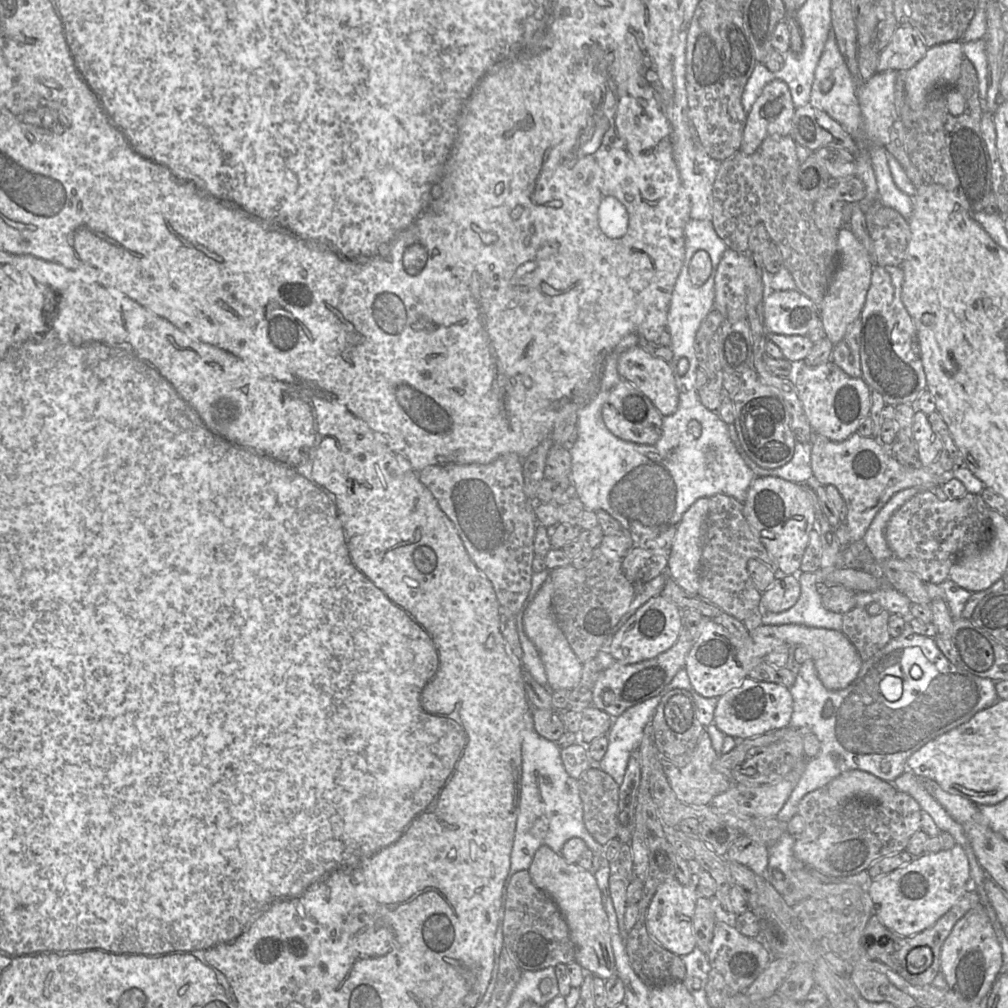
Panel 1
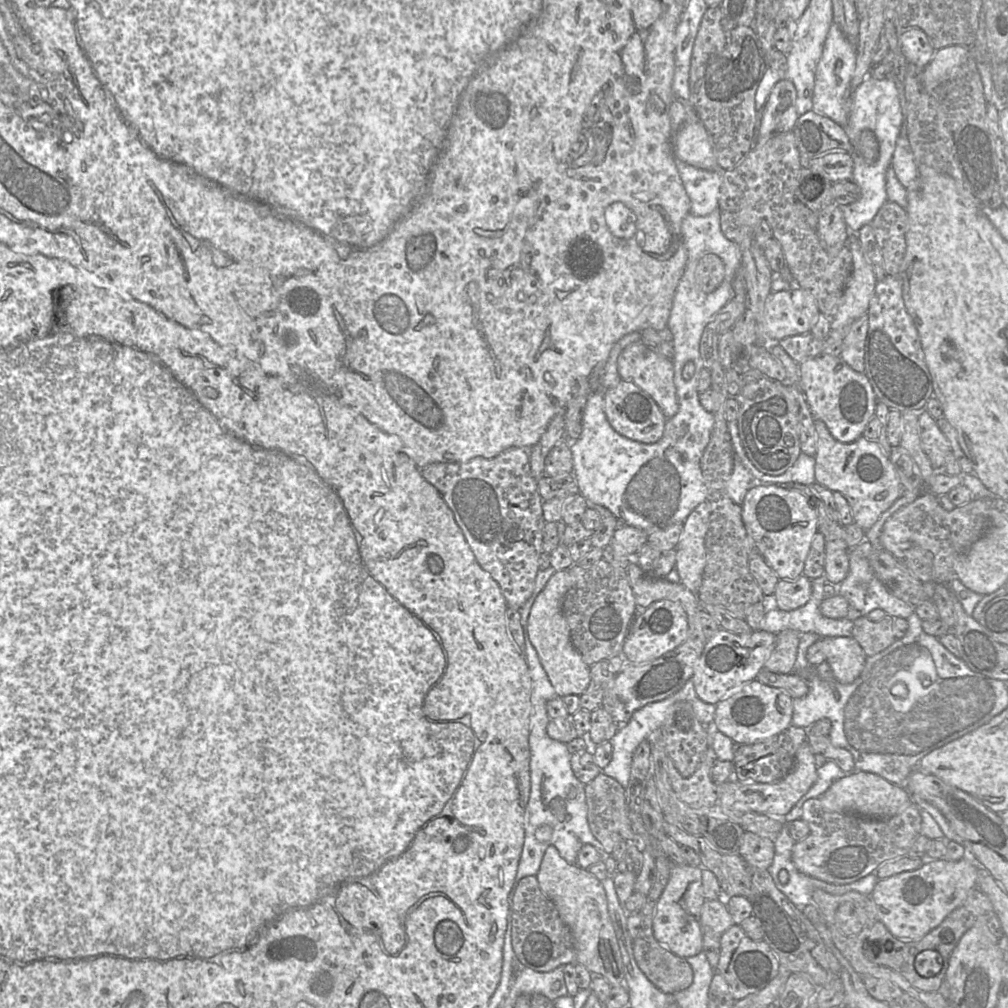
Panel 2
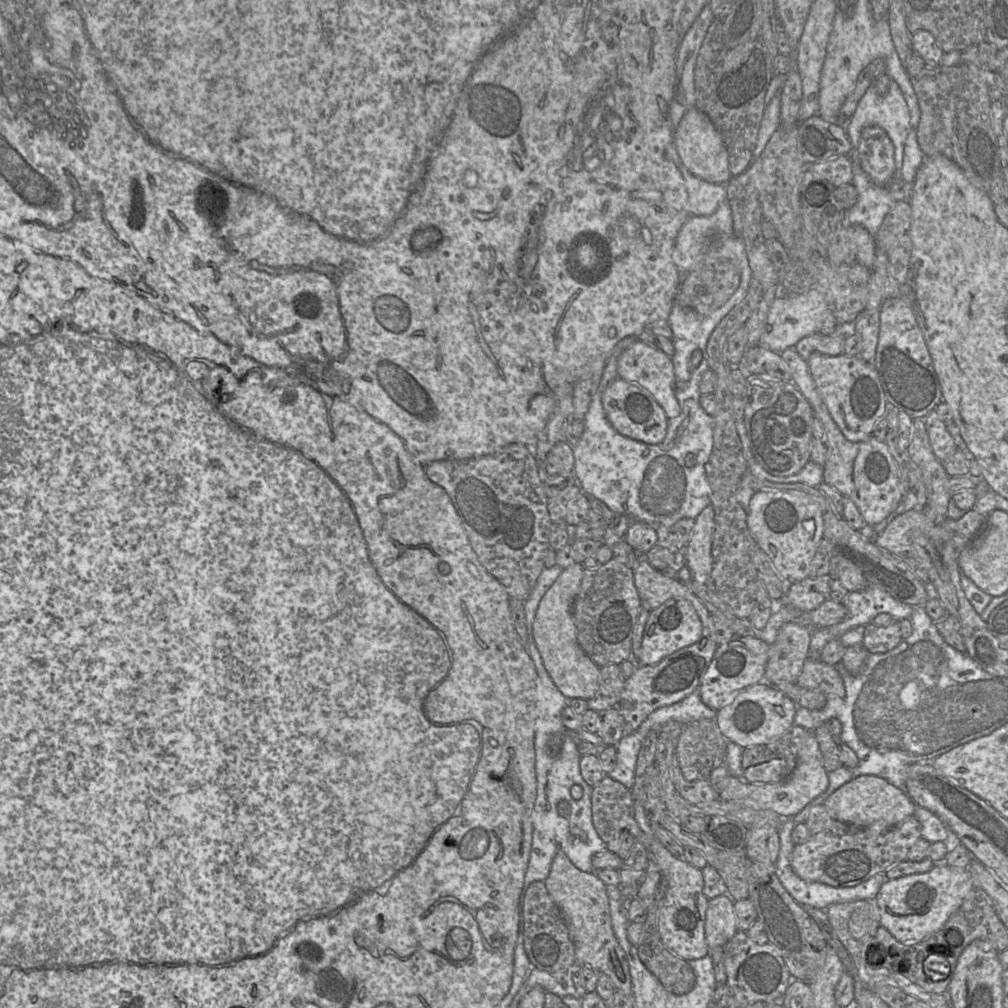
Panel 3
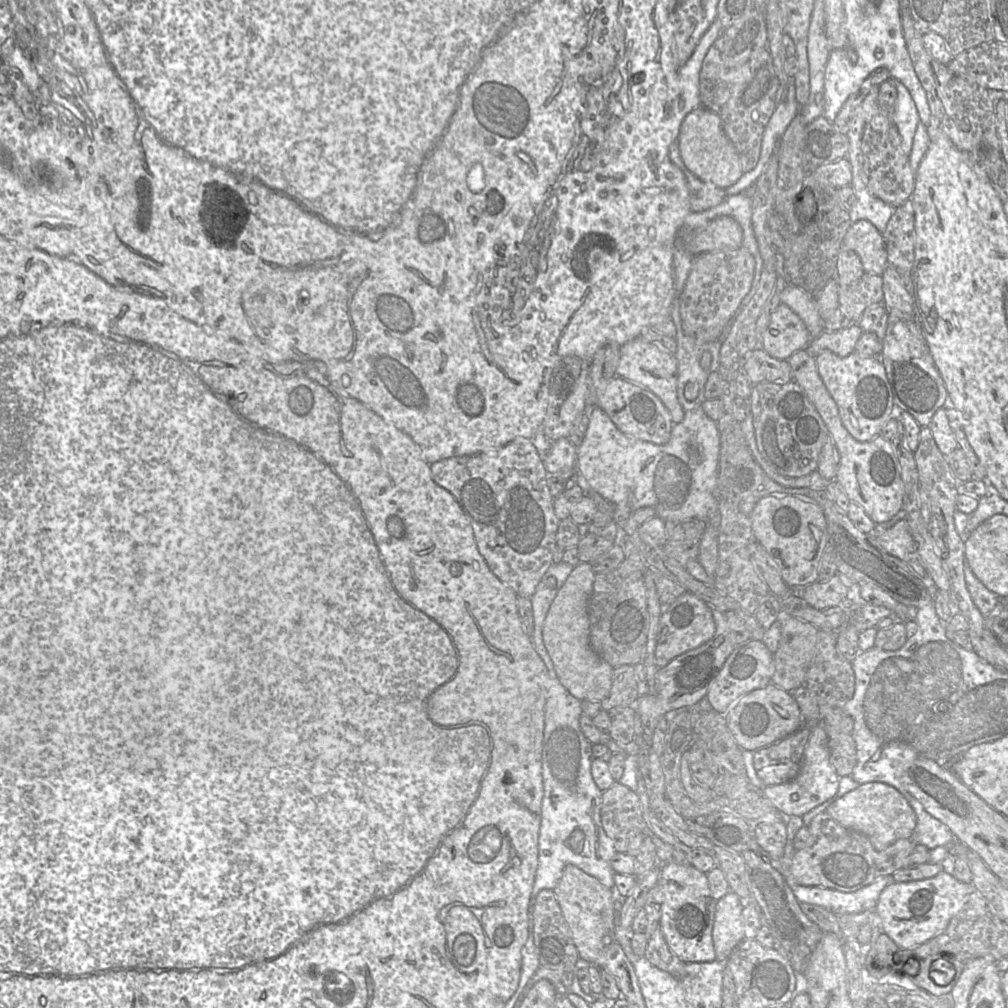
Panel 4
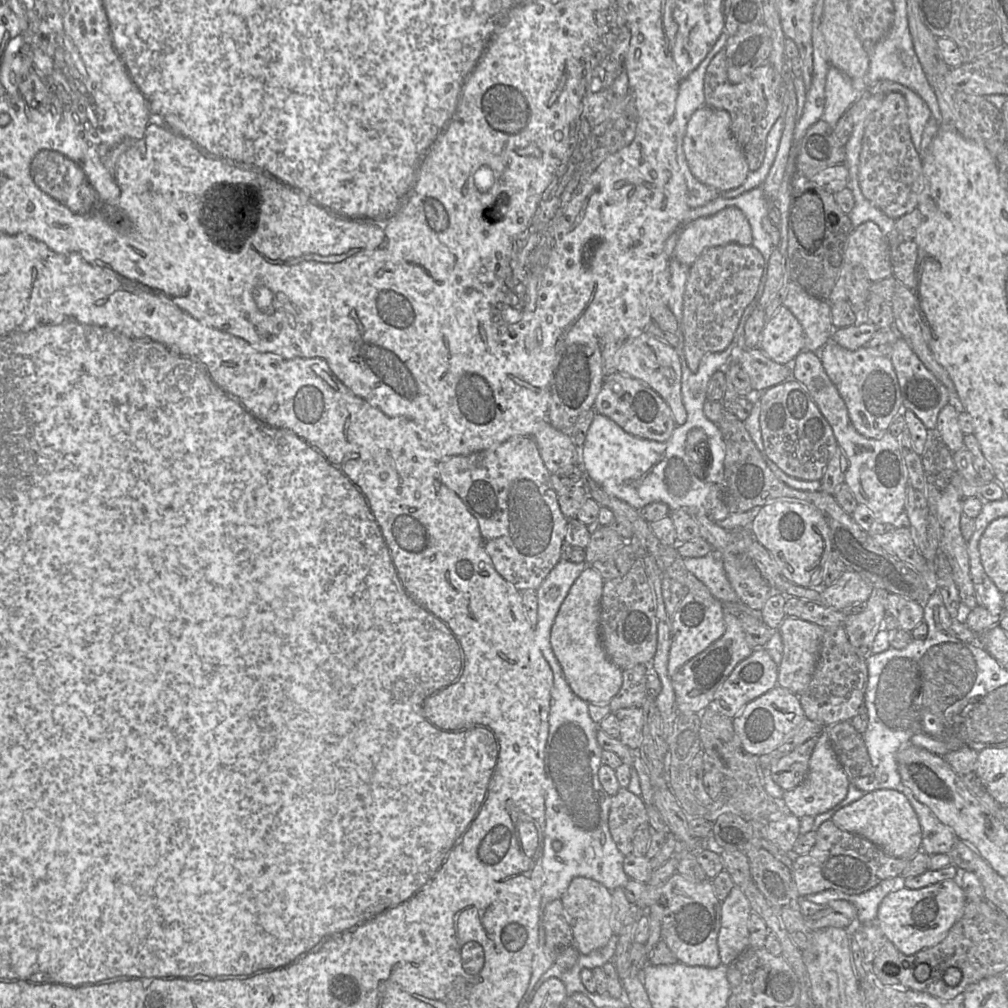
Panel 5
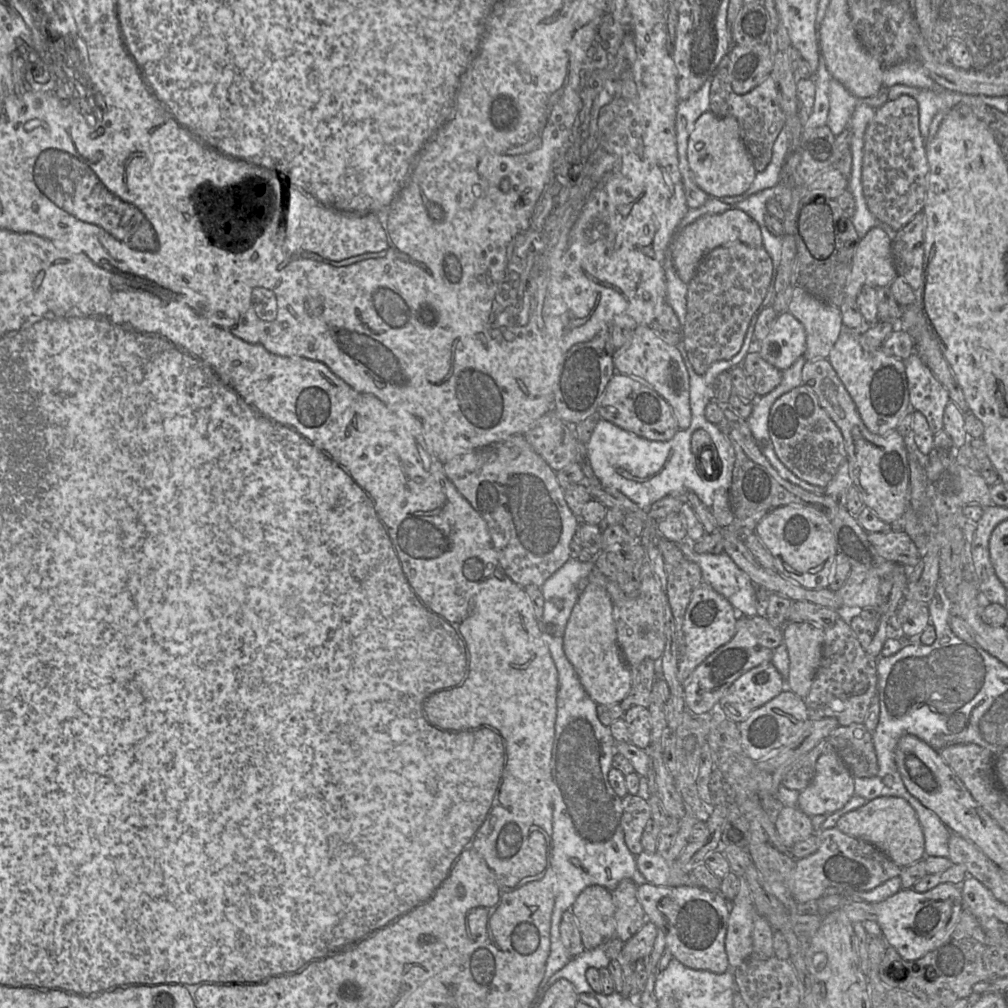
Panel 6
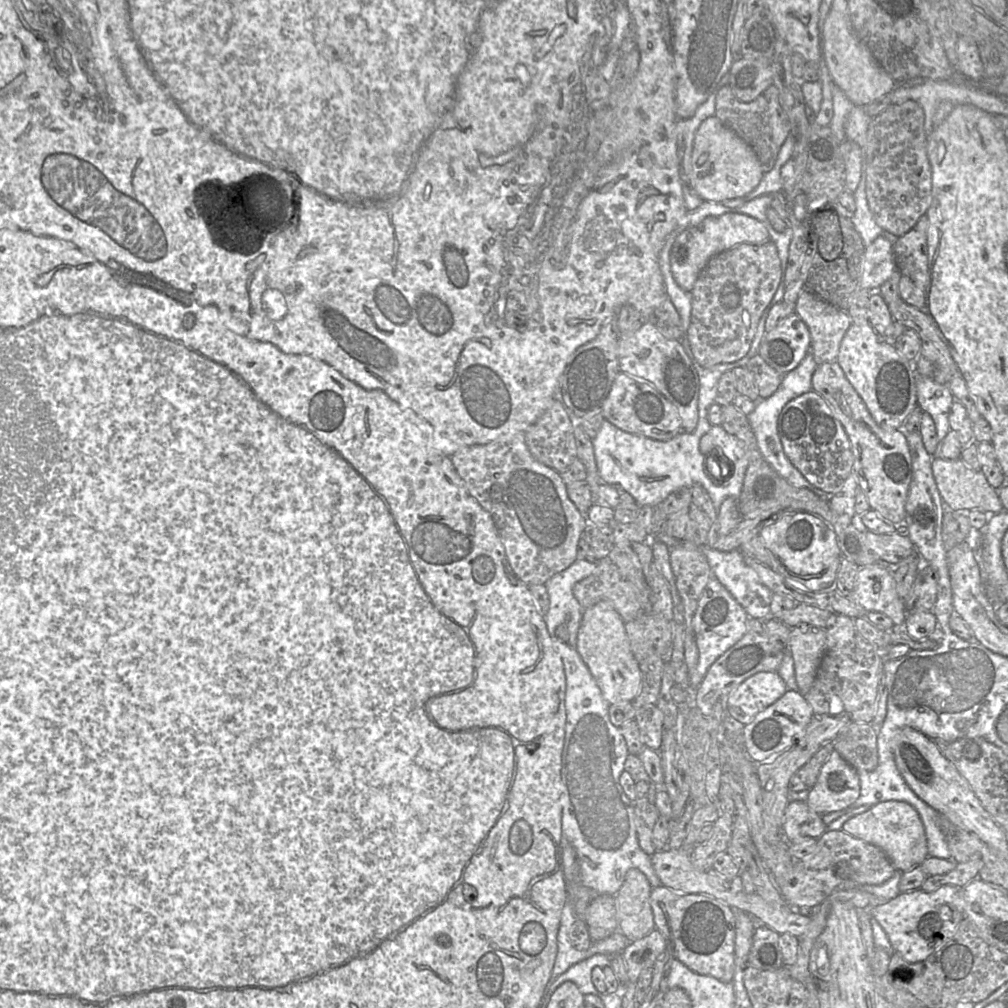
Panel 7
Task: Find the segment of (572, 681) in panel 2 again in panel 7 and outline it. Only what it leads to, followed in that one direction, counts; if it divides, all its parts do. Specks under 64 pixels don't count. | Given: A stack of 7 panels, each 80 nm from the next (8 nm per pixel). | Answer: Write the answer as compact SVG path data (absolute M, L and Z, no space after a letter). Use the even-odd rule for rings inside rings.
M599 601L583 611L577 651L611 705L631 703L641 691L642 676L625 630L625 622L609 601Z

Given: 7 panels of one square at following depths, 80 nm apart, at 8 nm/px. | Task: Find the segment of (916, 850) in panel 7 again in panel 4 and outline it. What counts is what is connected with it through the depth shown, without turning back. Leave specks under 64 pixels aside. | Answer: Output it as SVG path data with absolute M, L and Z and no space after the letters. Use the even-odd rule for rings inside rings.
M868 782L835 800L826 813L843 827L866 835L878 851L899 839L913 835L917 817L907 799L893 786L882 782Z

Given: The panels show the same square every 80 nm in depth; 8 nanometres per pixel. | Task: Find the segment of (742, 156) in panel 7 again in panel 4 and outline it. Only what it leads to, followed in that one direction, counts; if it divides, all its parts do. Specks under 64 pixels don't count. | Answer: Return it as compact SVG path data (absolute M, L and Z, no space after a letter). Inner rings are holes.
M701 106L686 115L677 138L686 168L700 180L726 189L743 175L738 152L726 136L720 117Z

